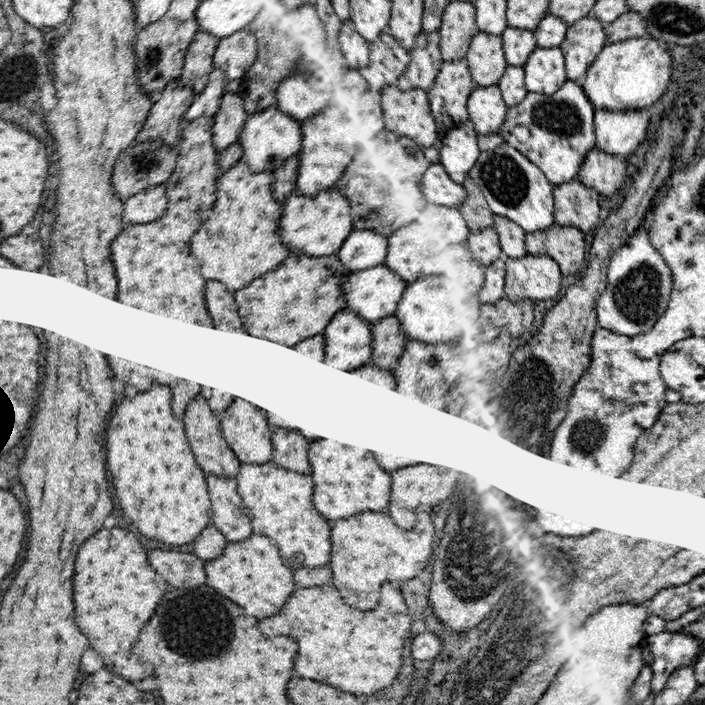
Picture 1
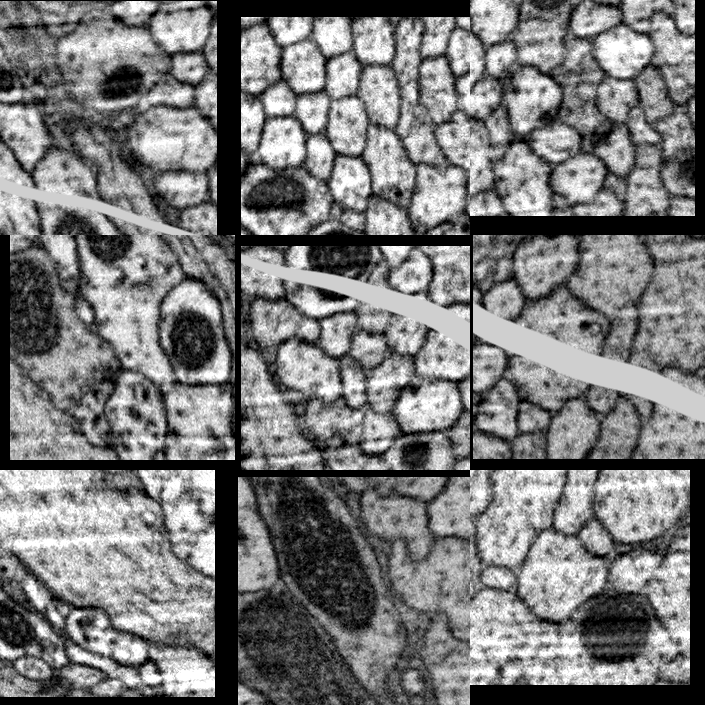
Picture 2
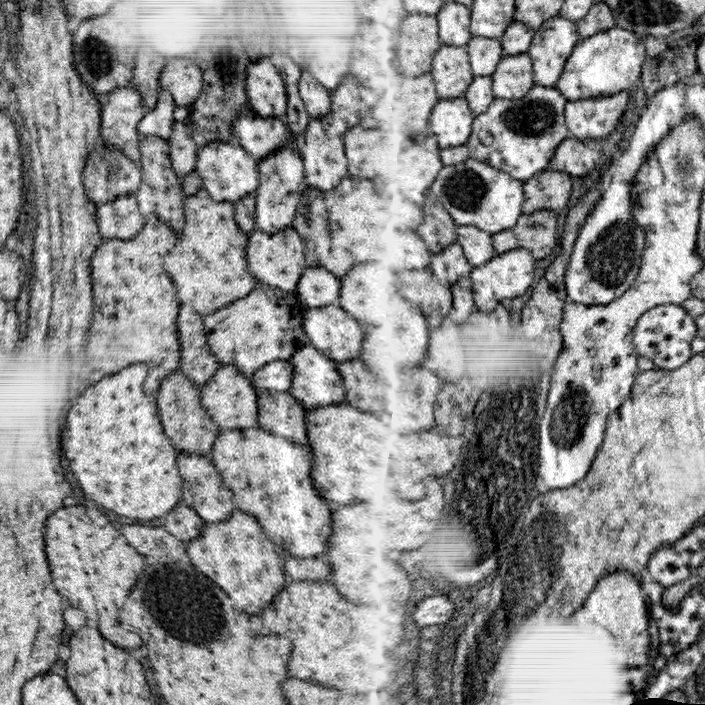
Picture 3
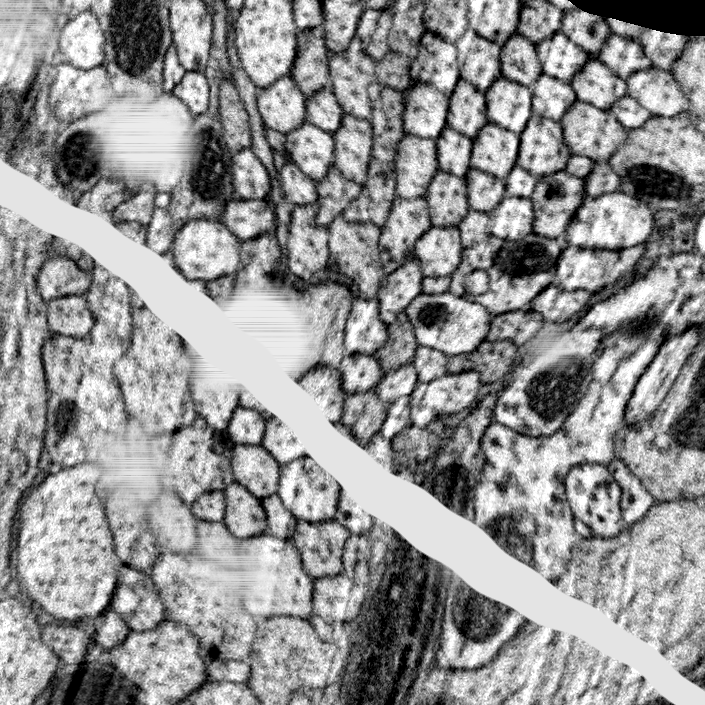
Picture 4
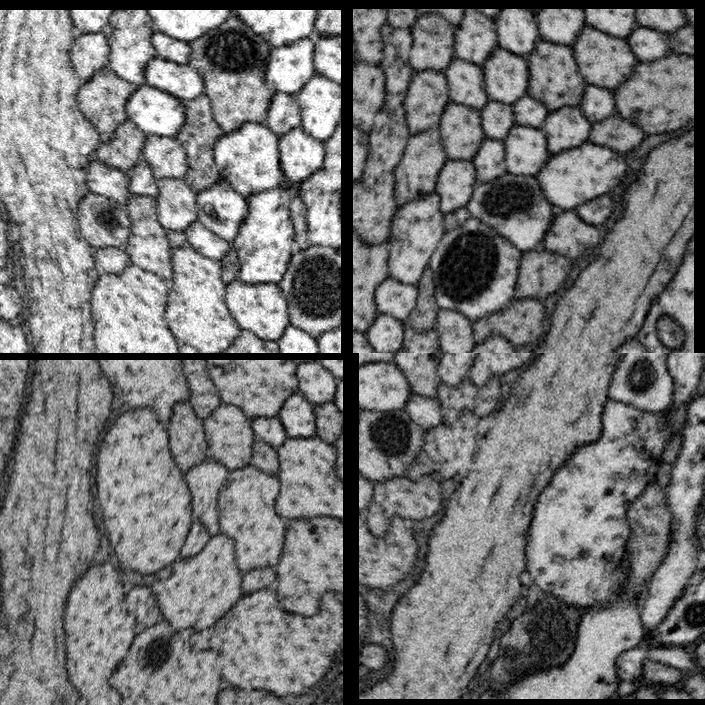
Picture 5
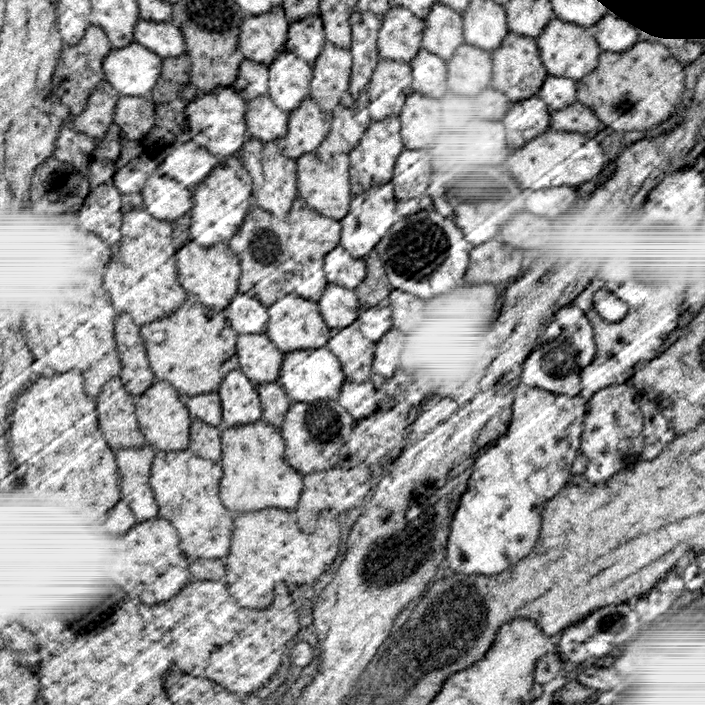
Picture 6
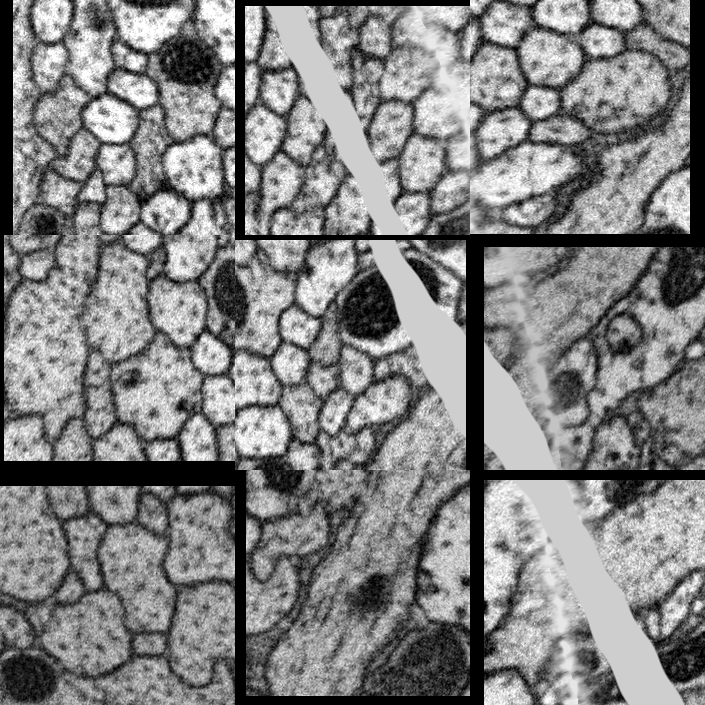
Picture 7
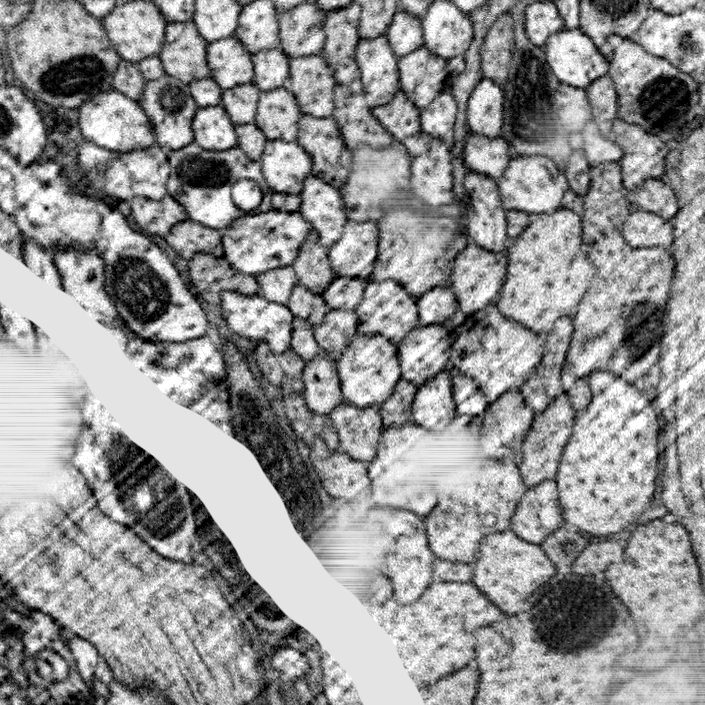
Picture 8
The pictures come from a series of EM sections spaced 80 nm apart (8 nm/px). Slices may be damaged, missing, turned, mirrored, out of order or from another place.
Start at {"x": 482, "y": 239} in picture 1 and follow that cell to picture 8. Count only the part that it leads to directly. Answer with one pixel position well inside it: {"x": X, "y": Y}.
{"x": 302, "y": 305}

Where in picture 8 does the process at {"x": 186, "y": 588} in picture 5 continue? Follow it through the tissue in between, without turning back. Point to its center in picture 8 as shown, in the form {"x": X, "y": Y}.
{"x": 510, "y": 569}

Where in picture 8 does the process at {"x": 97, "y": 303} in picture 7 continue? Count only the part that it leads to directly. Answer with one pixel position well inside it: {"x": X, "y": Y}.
{"x": 544, "y": 279}

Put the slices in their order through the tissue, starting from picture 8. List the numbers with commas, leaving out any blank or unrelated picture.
8, 4, 3, 1, 2, 6, 7, 5

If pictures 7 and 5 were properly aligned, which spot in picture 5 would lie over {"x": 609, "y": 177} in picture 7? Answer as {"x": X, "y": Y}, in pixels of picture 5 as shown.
{"x": 665, "y": 182}

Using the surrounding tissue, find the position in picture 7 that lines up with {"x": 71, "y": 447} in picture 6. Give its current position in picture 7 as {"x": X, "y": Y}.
{"x": 24, "y": 521}

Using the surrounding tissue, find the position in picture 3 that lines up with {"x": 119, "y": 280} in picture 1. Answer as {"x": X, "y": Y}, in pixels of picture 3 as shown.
{"x": 89, "y": 305}

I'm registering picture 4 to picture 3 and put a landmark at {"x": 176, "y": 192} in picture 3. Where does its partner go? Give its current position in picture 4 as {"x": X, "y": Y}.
{"x": 120, "y": 298}

